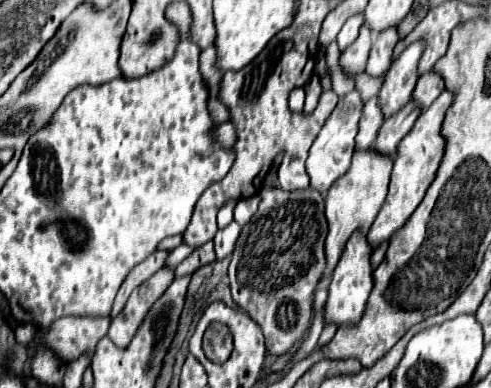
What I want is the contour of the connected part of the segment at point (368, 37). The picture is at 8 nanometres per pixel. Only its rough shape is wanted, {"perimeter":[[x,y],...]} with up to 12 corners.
{"perimeter":[[364,23],[360,35],[342,51],[348,75],[364,71],[372,45],[372,29]]}

